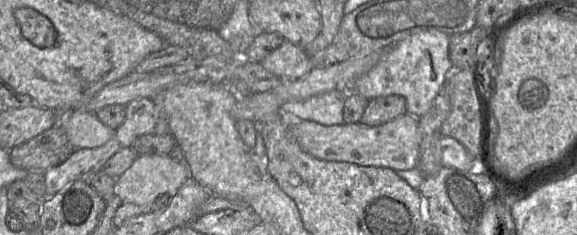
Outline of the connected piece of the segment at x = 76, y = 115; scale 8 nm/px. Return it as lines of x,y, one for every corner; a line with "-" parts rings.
73,110
66,116
63,122
59,122
58,124
63,126
69,142
75,149
92,149
101,147
112,138
115,131
102,124
97,119
95,113
86,110

